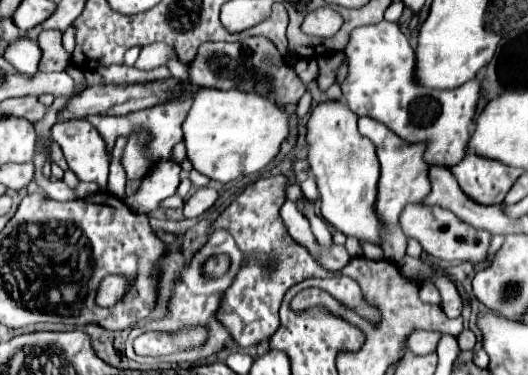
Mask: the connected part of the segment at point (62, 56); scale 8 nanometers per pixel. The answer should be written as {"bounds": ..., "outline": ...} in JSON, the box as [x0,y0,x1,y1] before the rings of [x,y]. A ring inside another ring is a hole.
{"bounds":[38,31,70,71],"outline":[[[42,31],[38,35],[38,45],[42,51],[40,71],[64,71],[70,63],[70,55],[62,47],[62,33]]]}

